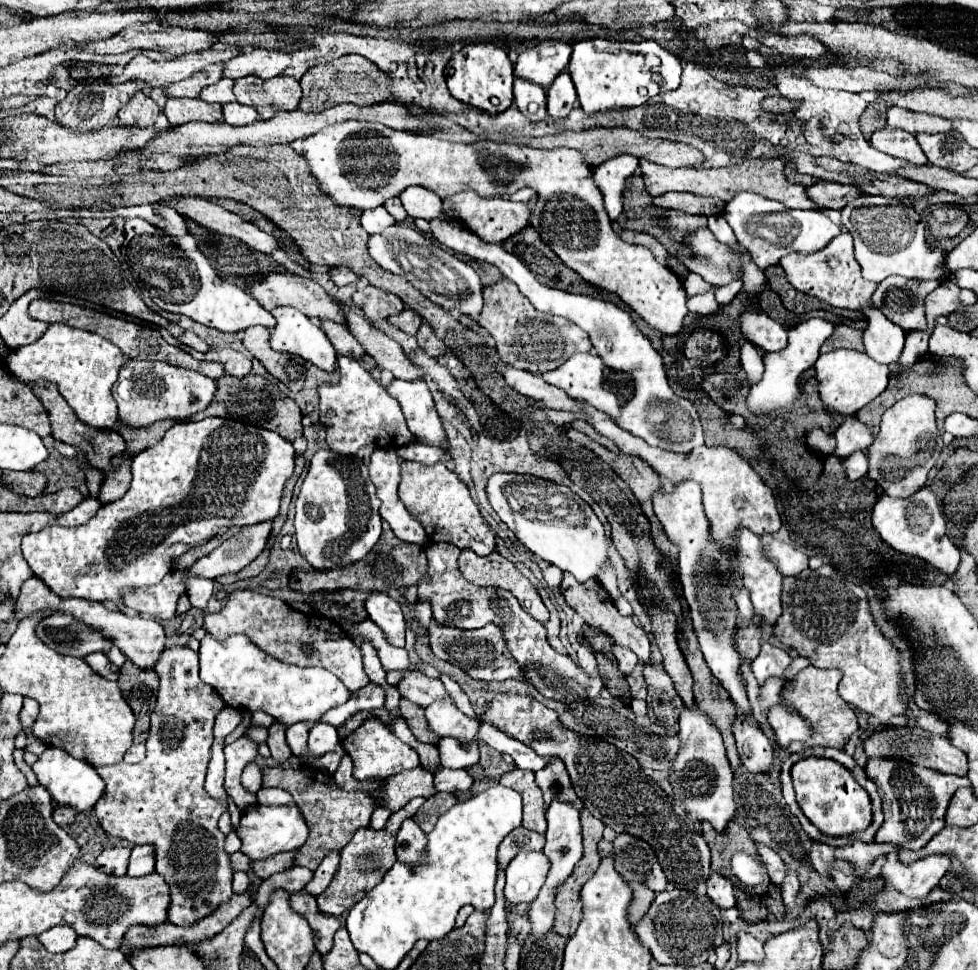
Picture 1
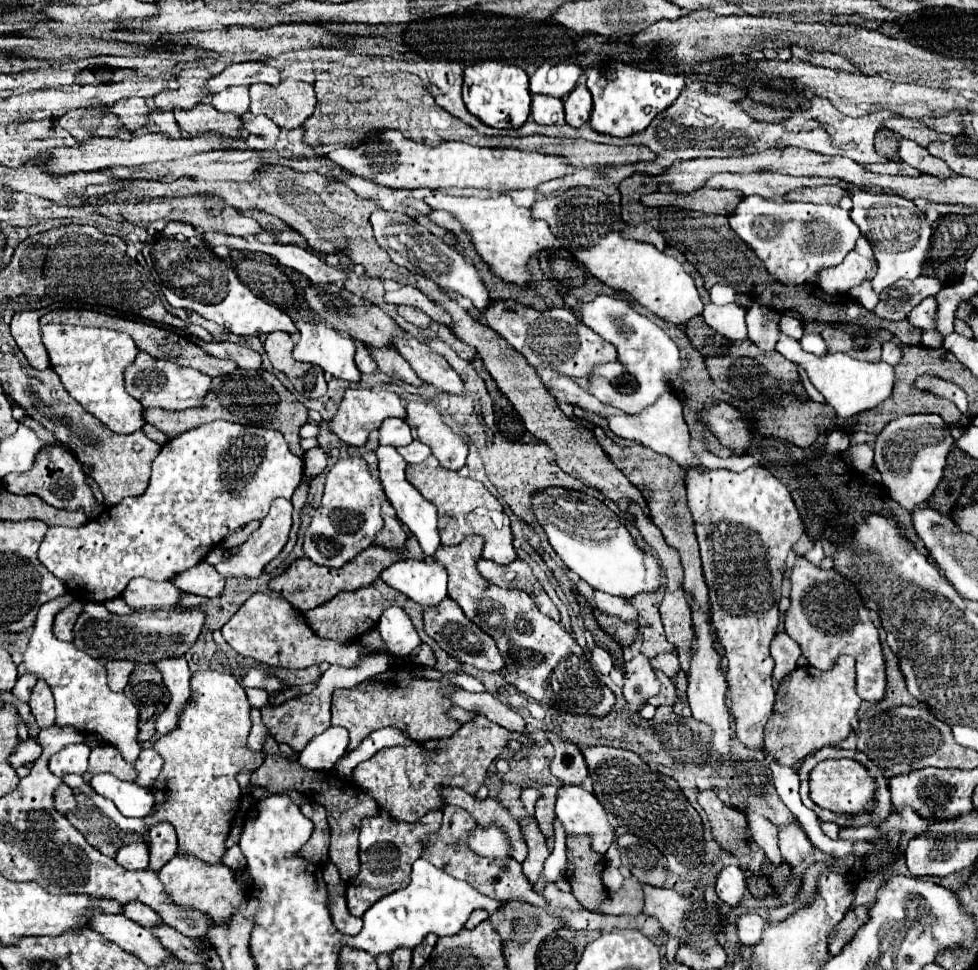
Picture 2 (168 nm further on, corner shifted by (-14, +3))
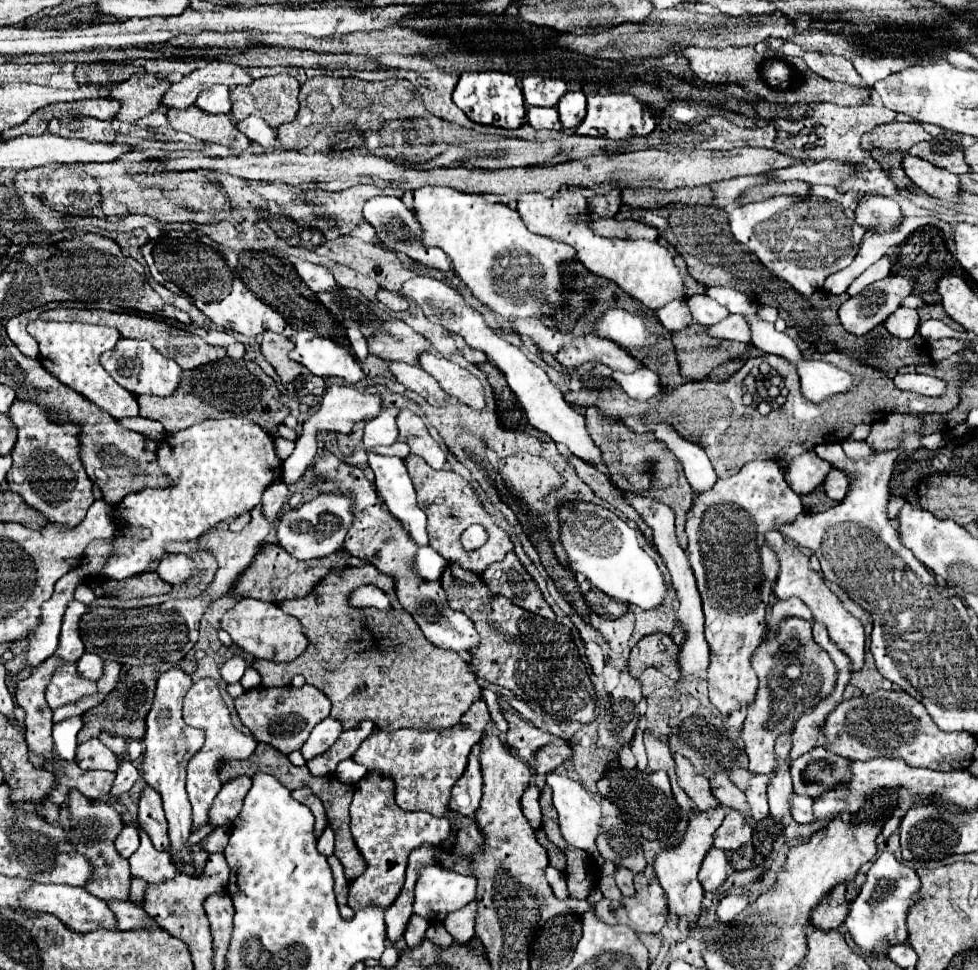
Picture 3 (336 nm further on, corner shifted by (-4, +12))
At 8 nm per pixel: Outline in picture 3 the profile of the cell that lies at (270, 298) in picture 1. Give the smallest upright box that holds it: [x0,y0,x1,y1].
[317,287,431,365]

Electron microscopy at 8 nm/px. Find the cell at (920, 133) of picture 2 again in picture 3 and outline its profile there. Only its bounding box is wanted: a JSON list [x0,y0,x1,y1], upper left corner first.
[861,121,931,151]

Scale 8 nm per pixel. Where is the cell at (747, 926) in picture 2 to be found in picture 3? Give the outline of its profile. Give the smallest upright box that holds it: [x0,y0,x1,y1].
[717,895,749,923]

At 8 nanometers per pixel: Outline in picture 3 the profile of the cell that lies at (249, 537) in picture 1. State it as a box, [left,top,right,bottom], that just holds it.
[261,481,287,523]

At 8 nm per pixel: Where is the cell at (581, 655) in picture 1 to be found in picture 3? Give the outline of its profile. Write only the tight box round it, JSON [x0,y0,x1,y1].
[585,643,605,675]

